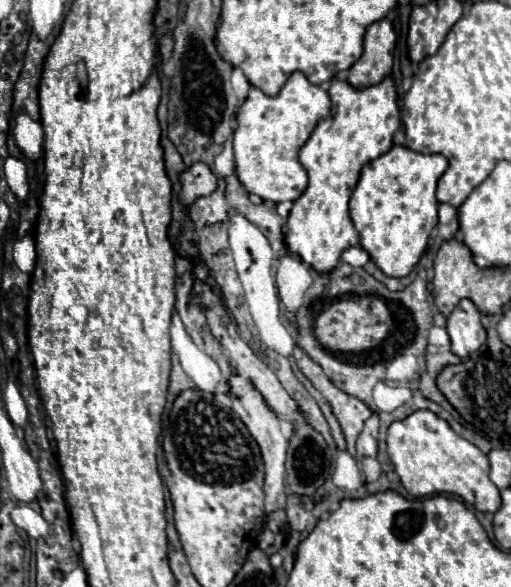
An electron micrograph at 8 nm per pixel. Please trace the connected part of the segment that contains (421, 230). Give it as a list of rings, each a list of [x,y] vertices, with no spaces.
[[[392,146],[380,158],[368,162],[362,172],[358,186],[350,198],[350,216],[360,234],[362,248],[370,254],[370,258],[378,264],[378,268],[394,278],[408,276],[420,256],[428,246],[430,232],[438,224],[438,200],[436,200],[436,186],[438,178],[448,170],[448,160],[442,154],[420,154],[406,146]]]

